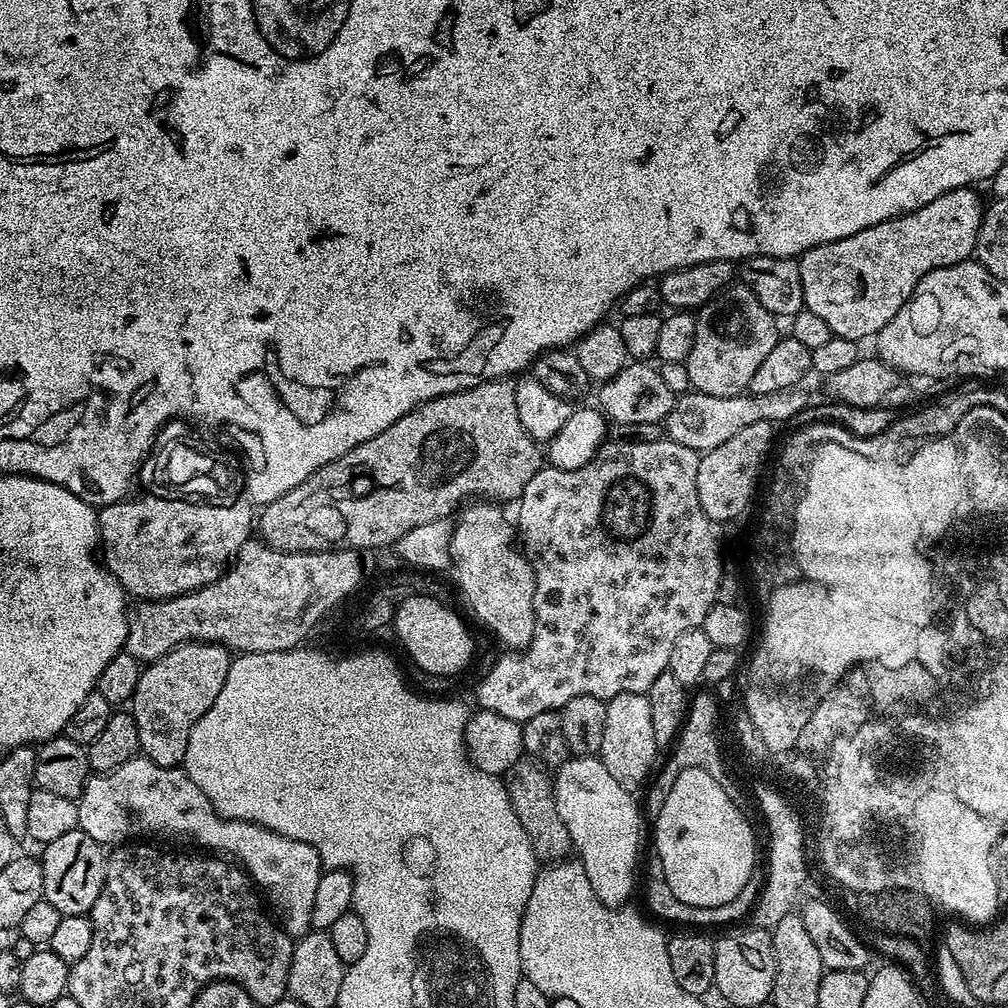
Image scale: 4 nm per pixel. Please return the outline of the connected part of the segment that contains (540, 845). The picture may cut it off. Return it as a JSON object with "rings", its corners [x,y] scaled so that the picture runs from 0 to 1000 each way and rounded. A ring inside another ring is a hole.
{"rings":[[[518,752],[501,767],[499,775],[510,808],[514,809],[514,815],[527,831],[533,854],[545,857],[563,852],[568,842],[567,832],[554,806],[551,777],[547,769],[535,757]]]}

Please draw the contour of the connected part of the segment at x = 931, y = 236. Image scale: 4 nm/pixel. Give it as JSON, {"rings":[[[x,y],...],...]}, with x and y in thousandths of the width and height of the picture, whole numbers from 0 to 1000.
{"rings":[[[963,186],[947,187],[903,212],[888,214],[879,220],[871,220],[871,224],[851,228],[851,232],[843,232],[843,236],[808,244],[792,258],[798,304],[812,312],[812,315],[815,315],[819,323],[823,323],[826,333],[850,339],[857,339],[860,333],[861,336],[868,334],[875,323],[879,323],[879,319],[883,319],[883,315],[887,315],[887,312],[895,308],[895,304],[904,296],[911,280],[915,280],[919,272],[938,264],[957,261],[967,251],[976,208],[977,203],[972,202],[972,194],[968,188]]]}

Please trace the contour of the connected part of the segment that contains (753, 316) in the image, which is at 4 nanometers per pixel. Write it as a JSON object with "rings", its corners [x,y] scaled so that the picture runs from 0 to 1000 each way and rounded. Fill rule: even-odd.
{"rings":[[[737,280],[727,281],[725,284],[718,287],[717,290],[713,290],[709,296],[704,300],[700,300],[696,305],[689,311],[690,315],[690,330],[688,331],[688,343],[685,346],[685,351],[681,358],[683,362],[683,370],[685,371],[685,379],[687,385],[689,388],[695,389],[696,391],[708,392],[709,395],[724,395],[725,393],[736,393],[742,389],[744,383],[744,375],[748,375],[748,370],[752,368],[752,362],[754,362],[759,355],[764,351],[764,347],[768,347],[768,343],[773,337],[776,336],[776,328],[772,322],[771,314],[764,312],[764,308],[760,308],[760,304],[756,304],[756,300],[752,300],[752,296],[748,296],[748,292],[742,287],[741,282]]]}

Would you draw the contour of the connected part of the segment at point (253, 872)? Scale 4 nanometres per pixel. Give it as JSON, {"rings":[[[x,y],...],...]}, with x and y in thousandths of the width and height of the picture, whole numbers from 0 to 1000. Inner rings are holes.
{"rings":[[[136,748],[129,752],[129,756],[121,756],[121,760],[113,764],[88,769],[75,799],[79,822],[89,827],[93,835],[104,839],[119,839],[136,831],[151,831],[147,829],[172,829],[175,833],[184,833],[187,836],[184,838],[193,839],[210,847],[224,847],[225,852],[237,857],[246,866],[246,872],[261,886],[264,893],[266,888],[267,895],[274,900],[273,912],[287,929],[303,929],[310,921],[308,903],[312,903],[312,887],[315,884],[315,875],[319,868],[319,858],[312,839],[296,835],[292,831],[284,831],[272,823],[243,813],[226,813],[223,810],[217,810],[204,788],[196,784],[196,780],[187,771],[182,761],[157,760],[149,756],[146,750]]]}

